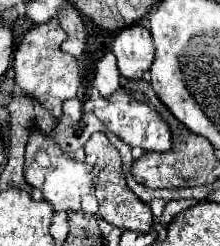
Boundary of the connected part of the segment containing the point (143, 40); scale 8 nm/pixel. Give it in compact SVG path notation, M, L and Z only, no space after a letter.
M143 24L123 28L113 42L113 54L117 58L121 76L129 80L141 80L143 74L151 68L155 56L149 28Z

